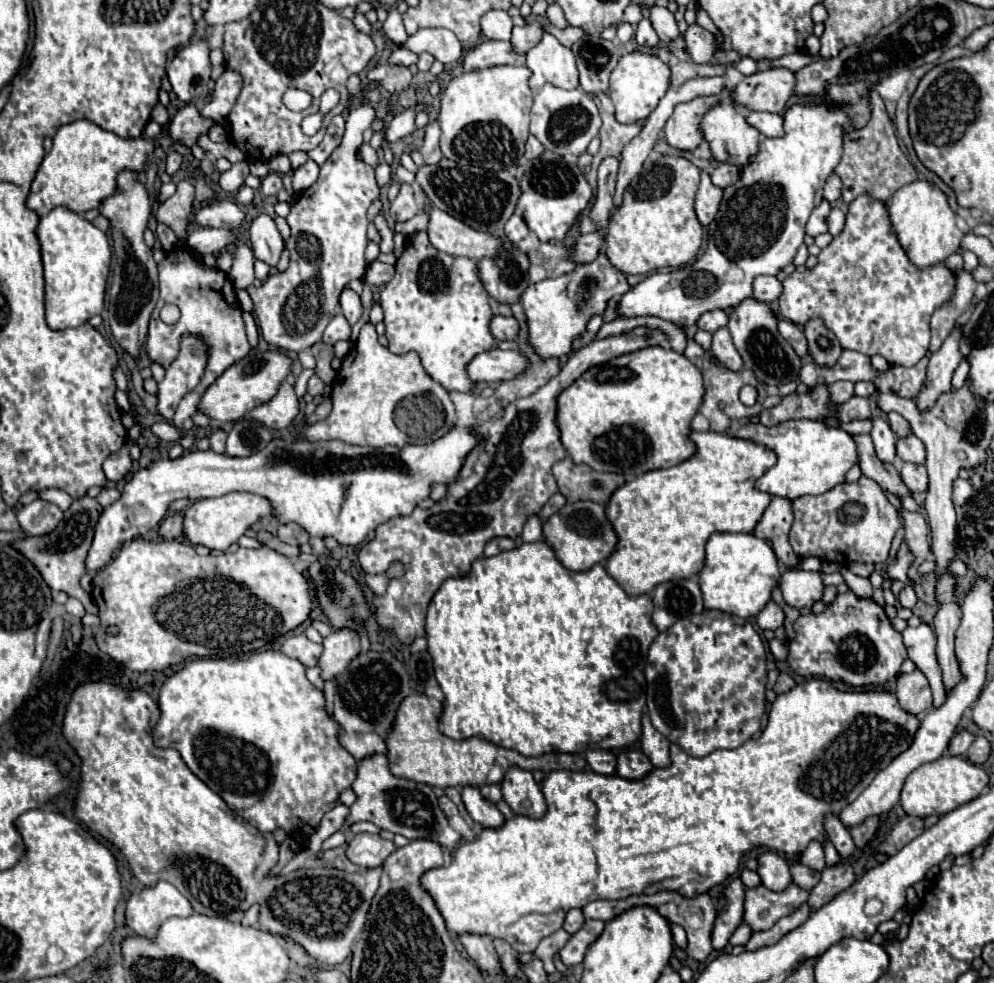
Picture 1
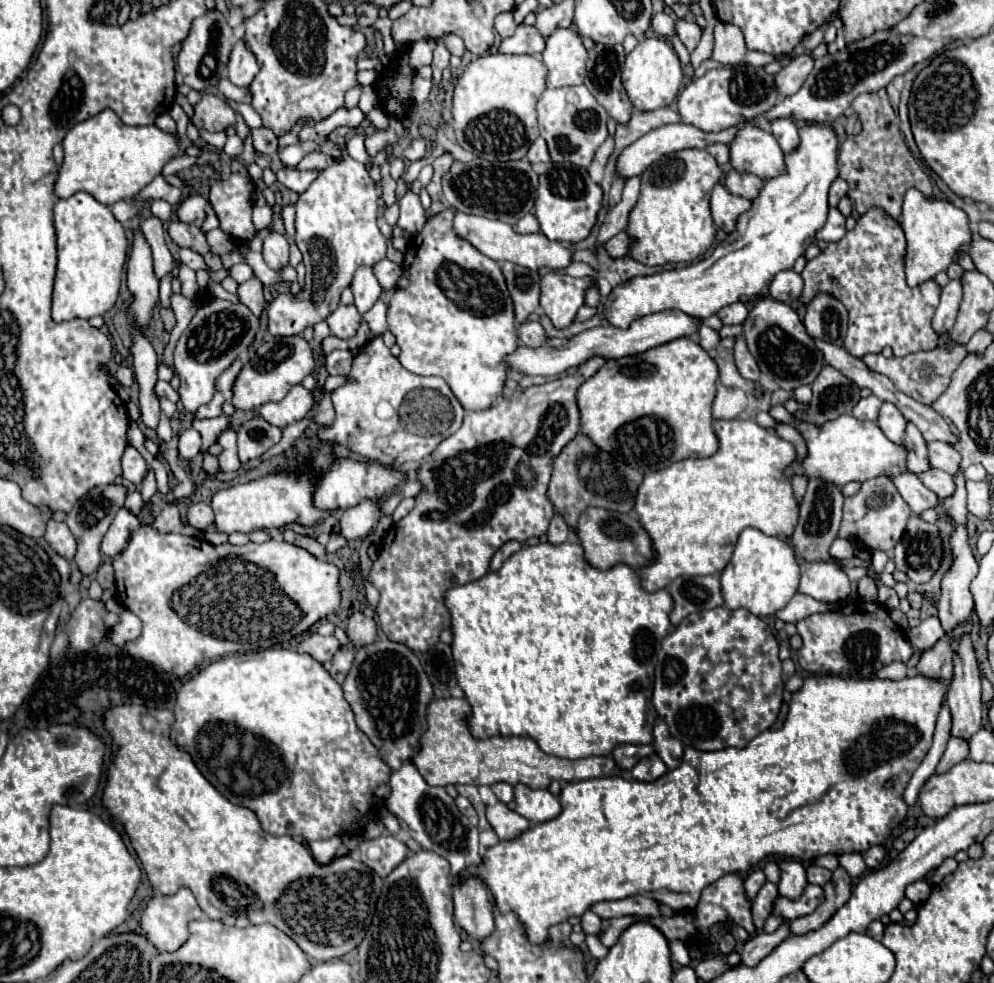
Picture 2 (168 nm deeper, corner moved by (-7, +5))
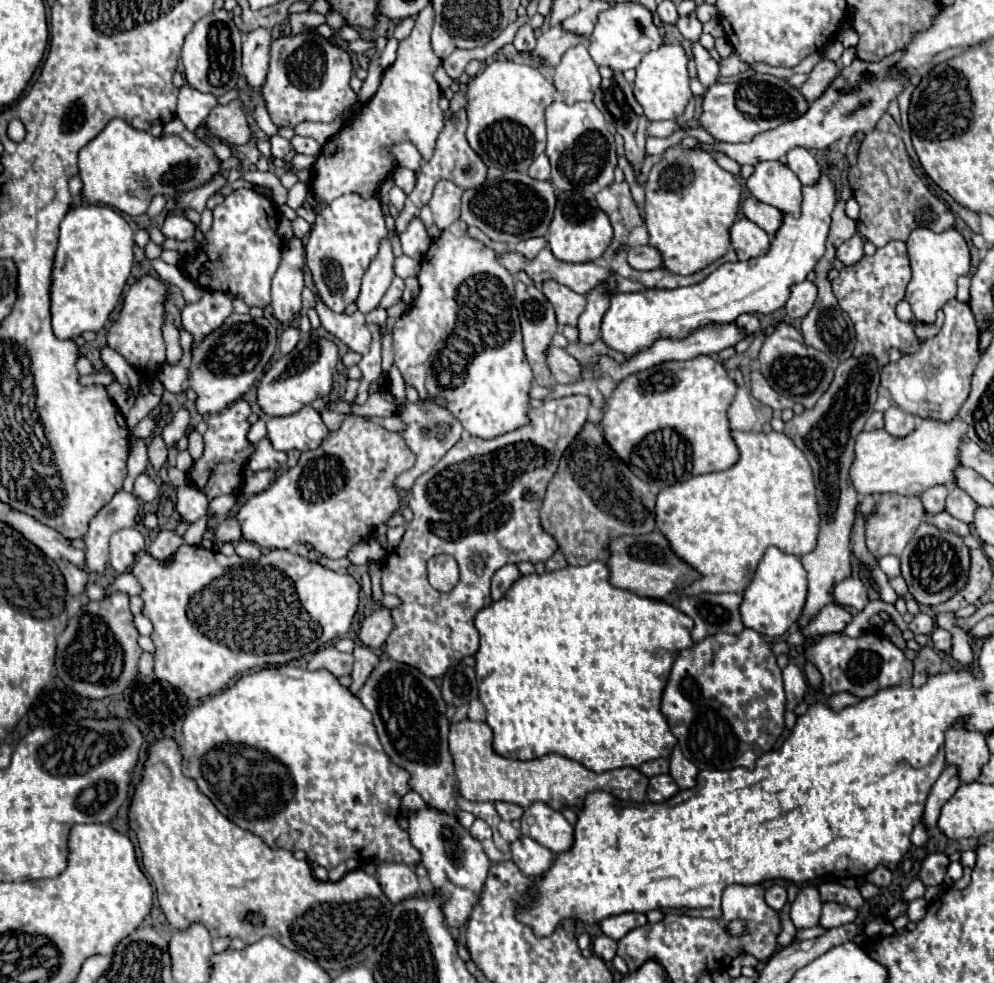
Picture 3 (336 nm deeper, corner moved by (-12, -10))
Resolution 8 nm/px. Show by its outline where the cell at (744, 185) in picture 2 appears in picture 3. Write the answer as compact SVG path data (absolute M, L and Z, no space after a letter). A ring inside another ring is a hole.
M746 198L746 202L742 204L742 214L758 224L762 230L766 230L770 236L774 236L774 232L778 232L778 228L782 226L782 212L776 210L774 206L768 206L764 202L758 202L756 198Z

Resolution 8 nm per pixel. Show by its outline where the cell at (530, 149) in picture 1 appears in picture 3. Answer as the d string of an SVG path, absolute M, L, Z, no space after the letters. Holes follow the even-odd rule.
M546 154L538 156L538 158L530 164L528 176L530 176L530 178L536 178L536 180L550 180L550 162L548 162L548 156L546 156Z

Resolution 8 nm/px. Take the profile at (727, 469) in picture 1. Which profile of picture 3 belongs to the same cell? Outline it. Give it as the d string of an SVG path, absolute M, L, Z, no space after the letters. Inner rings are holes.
M734 430L732 432L734 436L734 442L740 450L740 462L734 464L732 468L724 470L724 472L712 472L712 474L700 474L700 476L694 476L690 478L688 482L682 482L682 484L674 484L674 486L668 486L664 488L660 494L658 494L658 500L656 500L656 526L658 530L670 540L670 546L672 550L684 560L688 562L690 566L694 566L700 574L702 574L702 580L690 584L686 590L682 590L684 596L692 596L692 594L698 594L698 592L738 592L742 594L746 590L746 584L750 584L752 580L752 574L758 566L758 562L762 560L764 552L768 546L776 546L780 548L782 552L786 554L794 554L794 556L804 556L808 552L812 552L816 548L816 538L818 538L818 498L816 498L816 484L814 484L814 476L812 476L812 468L804 456L804 452L782 432L770 432L770 434L756 434L756 432L738 432Z

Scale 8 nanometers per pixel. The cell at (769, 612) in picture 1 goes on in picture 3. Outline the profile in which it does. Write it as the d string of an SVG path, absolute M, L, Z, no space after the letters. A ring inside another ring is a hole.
M828 604L806 628L802 628L804 636L814 636L814 634L832 634L832 632L842 632L846 624L852 620L852 614L836 604Z

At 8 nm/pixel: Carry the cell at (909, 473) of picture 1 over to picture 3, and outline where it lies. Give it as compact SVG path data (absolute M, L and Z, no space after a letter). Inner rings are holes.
M952 488L948 492L948 498L946 498L946 512L952 514L954 518L966 522L966 524L972 524L974 522L974 512L976 512L978 504L960 488Z

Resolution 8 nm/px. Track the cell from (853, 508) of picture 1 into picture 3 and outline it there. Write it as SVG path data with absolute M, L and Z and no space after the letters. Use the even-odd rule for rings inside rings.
M880 494L876 502L878 502L876 514L870 516L870 520L866 522L866 546L874 558L882 558L886 554L900 556L924 518L922 502L918 496L902 494Z

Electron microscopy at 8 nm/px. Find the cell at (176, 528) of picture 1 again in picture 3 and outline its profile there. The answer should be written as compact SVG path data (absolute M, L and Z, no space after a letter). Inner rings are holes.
M236 518L220 520L212 530L216 534L216 540L220 540L220 542L236 542L242 538L242 528Z

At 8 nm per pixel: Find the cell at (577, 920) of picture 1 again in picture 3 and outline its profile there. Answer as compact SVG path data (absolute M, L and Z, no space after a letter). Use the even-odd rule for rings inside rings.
M598 936L598 938L594 938L594 942L592 942L592 950L594 950L594 954L596 956L600 956L604 962L610 962L614 956L616 956L616 942L612 940L612 938L608 938L608 936Z

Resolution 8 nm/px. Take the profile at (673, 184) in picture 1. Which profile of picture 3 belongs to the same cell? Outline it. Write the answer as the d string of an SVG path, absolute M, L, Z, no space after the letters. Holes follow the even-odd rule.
M684 146L668 148L662 158L652 166L648 180L644 184L646 190L646 228L650 234L650 244L662 252L664 268L688 276L694 274L730 250L730 228L738 216L742 186L738 178L726 170L722 170L710 152L690 150Z

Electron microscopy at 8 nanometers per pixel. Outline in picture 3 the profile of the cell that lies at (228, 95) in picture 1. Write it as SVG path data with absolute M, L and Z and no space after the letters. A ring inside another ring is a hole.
M256 28L248 34L246 42L242 44L242 70L252 90L260 90L266 82L270 44L272 32L268 28Z

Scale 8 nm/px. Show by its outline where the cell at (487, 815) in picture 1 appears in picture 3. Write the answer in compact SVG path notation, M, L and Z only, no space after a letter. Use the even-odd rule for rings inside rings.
M520 836L516 842L512 842L512 860L526 876L534 878L538 872L546 872L546 868L550 868L554 854L548 848L540 846L536 840Z

